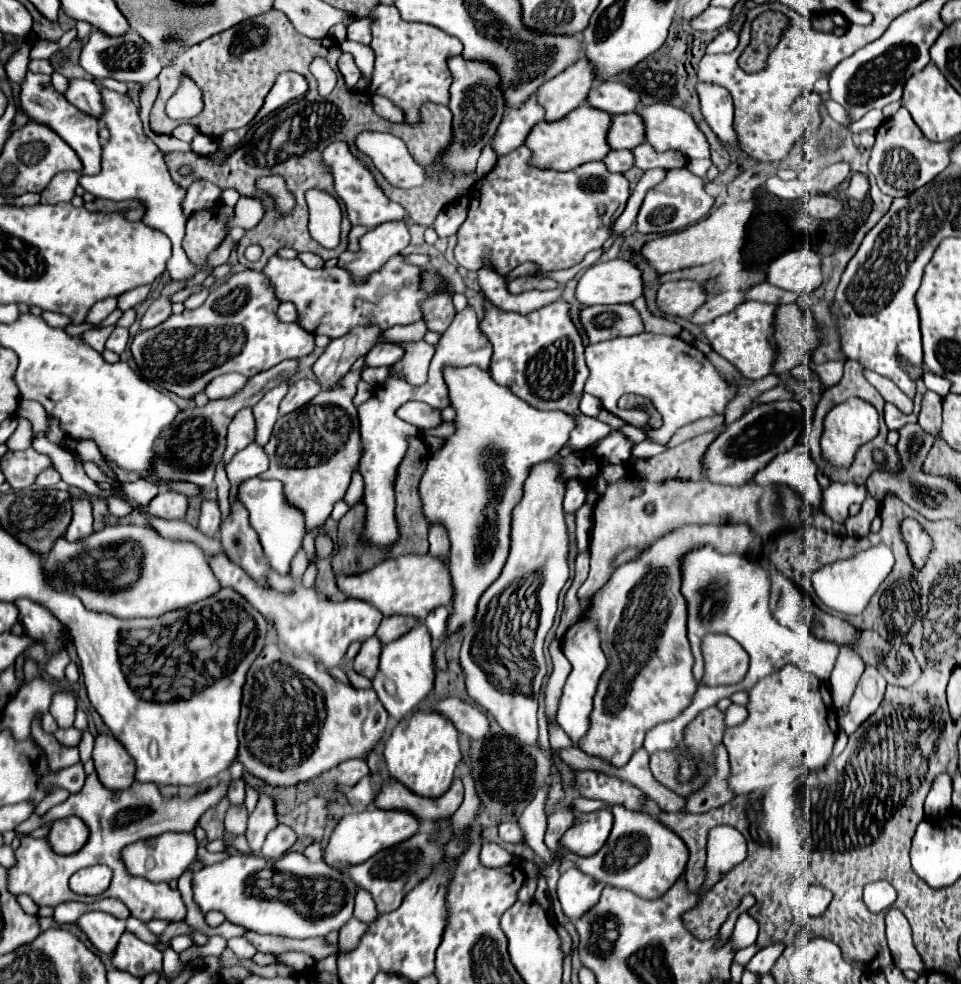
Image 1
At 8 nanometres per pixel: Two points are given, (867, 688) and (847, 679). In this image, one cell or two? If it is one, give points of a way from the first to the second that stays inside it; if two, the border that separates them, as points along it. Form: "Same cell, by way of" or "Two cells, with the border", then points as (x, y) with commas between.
Two cells, with the border (838, 709), (844, 709), (849, 705), (866, 665)

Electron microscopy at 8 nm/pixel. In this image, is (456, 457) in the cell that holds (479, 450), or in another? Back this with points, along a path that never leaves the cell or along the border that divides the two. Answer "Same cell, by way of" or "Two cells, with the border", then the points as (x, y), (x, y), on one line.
Same cell, by way of (467, 451)

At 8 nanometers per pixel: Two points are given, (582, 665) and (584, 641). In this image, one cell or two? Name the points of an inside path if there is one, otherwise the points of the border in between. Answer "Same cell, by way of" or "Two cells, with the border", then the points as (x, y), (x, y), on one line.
Same cell, by way of (587, 653)

